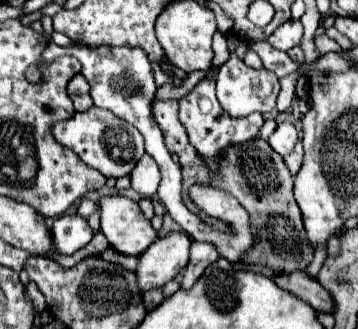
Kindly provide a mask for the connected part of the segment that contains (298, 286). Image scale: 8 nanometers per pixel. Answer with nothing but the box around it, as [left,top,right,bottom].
[274,271,336,313]

